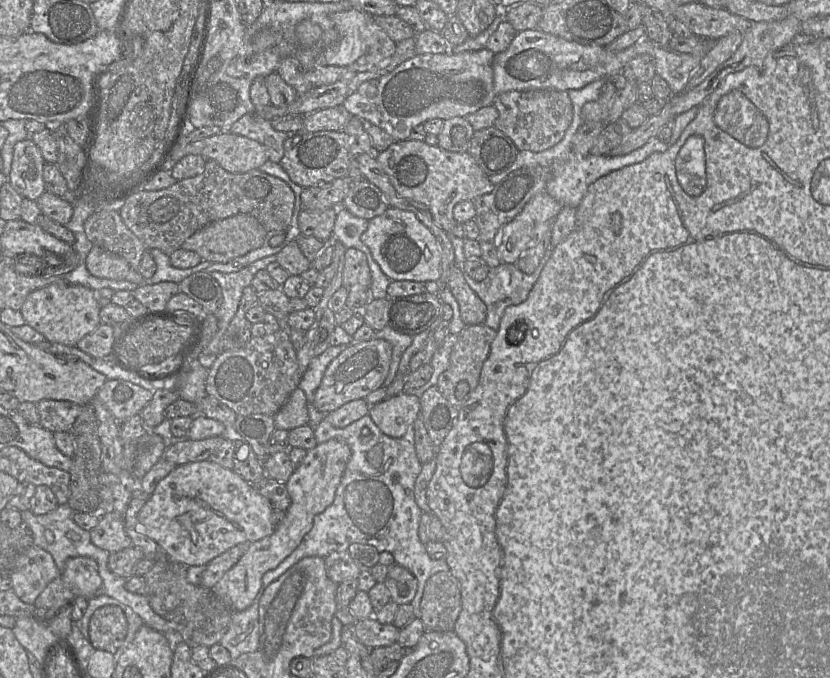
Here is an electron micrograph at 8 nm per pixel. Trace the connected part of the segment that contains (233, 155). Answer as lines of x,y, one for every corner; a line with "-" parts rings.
224,133
213,135
186,146
178,143
173,149
164,171
186,155
200,155
205,160
216,161
230,173
245,173
260,167
268,160
266,147
242,135

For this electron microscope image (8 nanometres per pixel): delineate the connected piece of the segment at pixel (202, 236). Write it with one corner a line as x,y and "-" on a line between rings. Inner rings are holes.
237,214
209,223
187,238
181,247
196,252
202,260
227,263
236,257
261,247
266,234
266,229
255,217
249,214

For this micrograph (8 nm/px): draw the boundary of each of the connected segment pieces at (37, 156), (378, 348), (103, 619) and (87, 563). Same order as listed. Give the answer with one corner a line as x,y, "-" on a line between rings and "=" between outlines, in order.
29,137
14,146
8,182
23,197
37,199
46,191
43,170
46,161
41,150
=
383,339
352,343
348,345
328,366
318,387
315,407
329,414
353,400
365,399
371,392
382,387
390,370
392,345
=
102,606
90,619
89,642
95,650
114,654
123,645
127,630
127,620
120,607
=
90,557
69,558
60,578
76,597
81,596
88,600
99,595
103,585
98,564

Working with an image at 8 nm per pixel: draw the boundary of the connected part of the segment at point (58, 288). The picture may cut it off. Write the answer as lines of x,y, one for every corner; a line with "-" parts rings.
50,284
31,292
21,307
25,324
41,333
45,339
52,343
77,346
77,343
86,335
93,332
102,322
100,319
100,306
96,300
95,290
78,284

